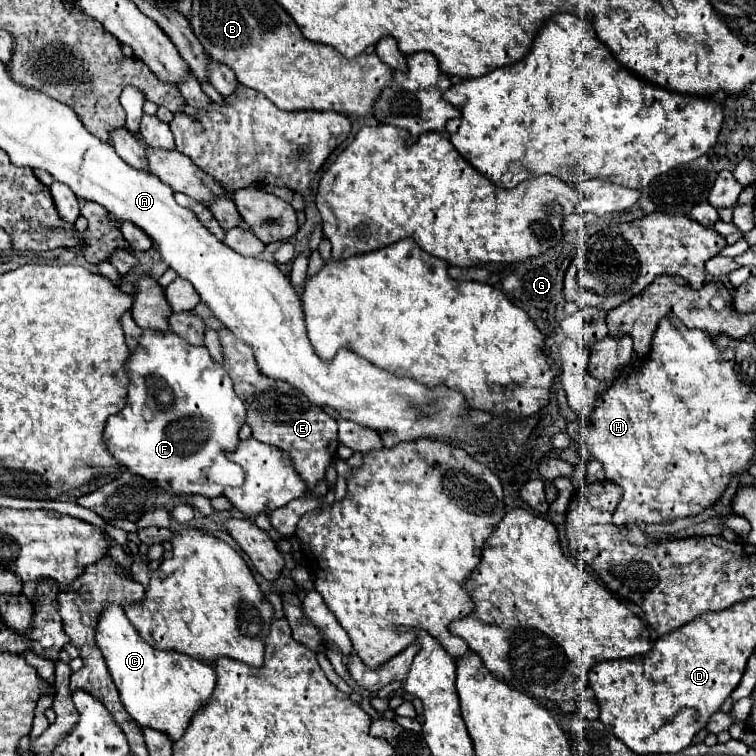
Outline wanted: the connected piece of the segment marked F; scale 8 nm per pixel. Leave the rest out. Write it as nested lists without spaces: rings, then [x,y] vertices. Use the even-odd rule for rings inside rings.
[[[143,330],[143,336],[139,340],[139,348],[135,352],[131,352],[131,358],[129,358],[129,364],[125,366],[127,374],[129,374],[129,396],[127,396],[127,404],[125,408],[115,414],[115,416],[109,416],[107,420],[107,426],[105,426],[105,444],[109,448],[109,452],[127,468],[131,470],[133,474],[139,474],[141,478],[149,478],[151,482],[155,482],[159,488],[163,488],[165,492],[173,494],[173,496],[205,496],[205,498],[217,498],[217,496],[223,496],[223,490],[229,488],[229,486],[243,486],[245,482],[245,474],[239,466],[235,466],[227,456],[225,452],[233,452],[239,444],[239,428],[245,424],[245,406],[243,402],[239,400],[239,396],[235,394],[233,390],[233,382],[229,378],[229,374],[225,372],[225,368],[217,362],[213,362],[213,358],[209,356],[209,350],[205,346],[191,346],[187,340],[183,340],[181,336],[173,334],[173,332],[167,332],[167,334],[159,334],[159,332],[153,332],[153,330]]]

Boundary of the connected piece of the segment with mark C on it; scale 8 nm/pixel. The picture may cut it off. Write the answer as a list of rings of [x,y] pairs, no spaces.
[[[109,604],[103,610],[97,624],[97,644],[105,656],[125,710],[143,728],[159,730],[177,742],[185,734],[193,714],[211,700],[215,670],[187,654],[165,652],[147,644],[117,604]]]

